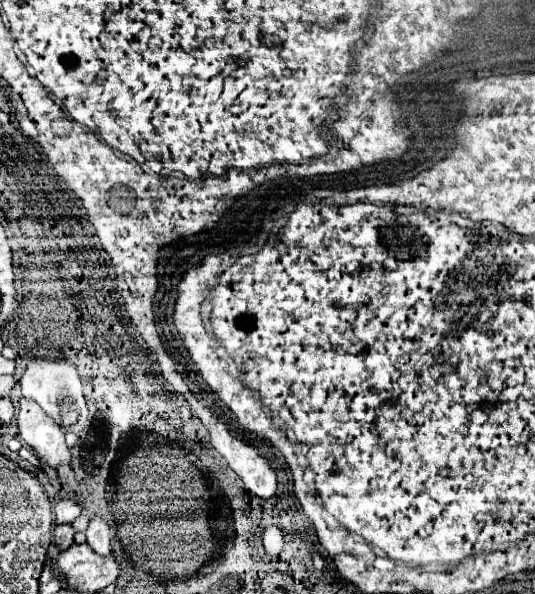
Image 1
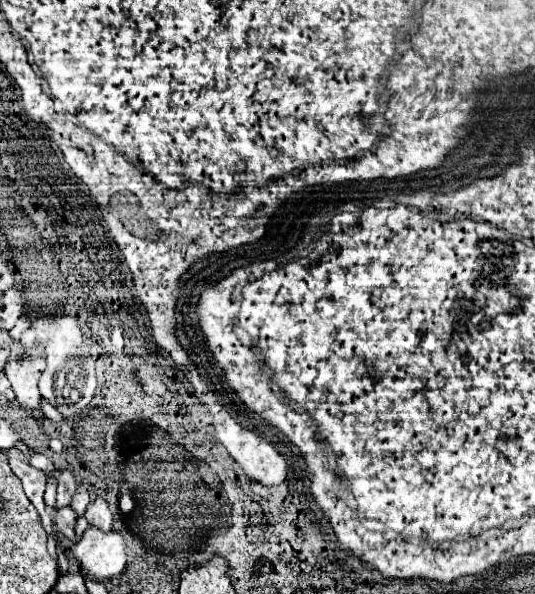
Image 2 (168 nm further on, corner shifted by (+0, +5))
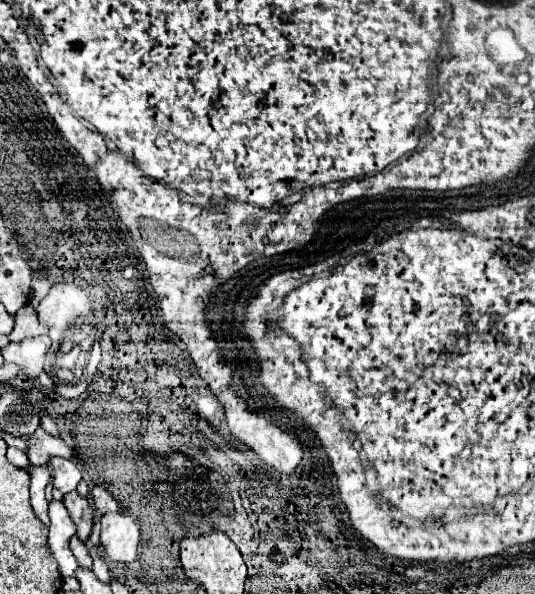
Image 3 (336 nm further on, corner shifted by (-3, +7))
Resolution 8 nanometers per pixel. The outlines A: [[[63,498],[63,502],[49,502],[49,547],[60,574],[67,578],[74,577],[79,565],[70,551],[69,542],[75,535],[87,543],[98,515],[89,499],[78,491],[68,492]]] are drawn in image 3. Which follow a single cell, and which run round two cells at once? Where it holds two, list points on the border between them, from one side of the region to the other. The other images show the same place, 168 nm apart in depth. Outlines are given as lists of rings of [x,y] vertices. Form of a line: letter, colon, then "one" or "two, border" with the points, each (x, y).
A: two, border (63, 502), (62, 505), (76, 526), (75, 534)

